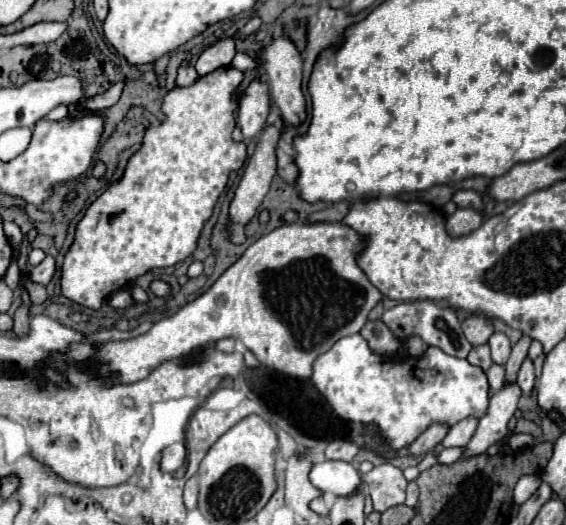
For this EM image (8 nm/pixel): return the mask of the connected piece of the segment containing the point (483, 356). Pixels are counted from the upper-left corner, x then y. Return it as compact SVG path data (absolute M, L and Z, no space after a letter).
M488 345L472 347L466 359L468 359L470 365L476 365L476 367L480 367L482 371L488 371L488 367L492 365L492 359L490 359L490 347L488 347Z

